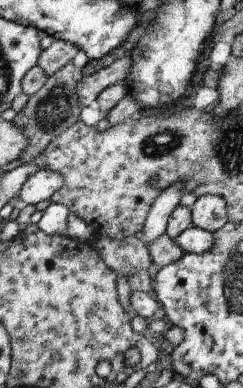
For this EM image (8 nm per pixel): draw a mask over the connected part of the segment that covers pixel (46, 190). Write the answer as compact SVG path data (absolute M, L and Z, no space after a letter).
M40 169L22 185L17 196L21 205L32 204L36 206L46 199L51 199L63 184L64 177L57 171Z

